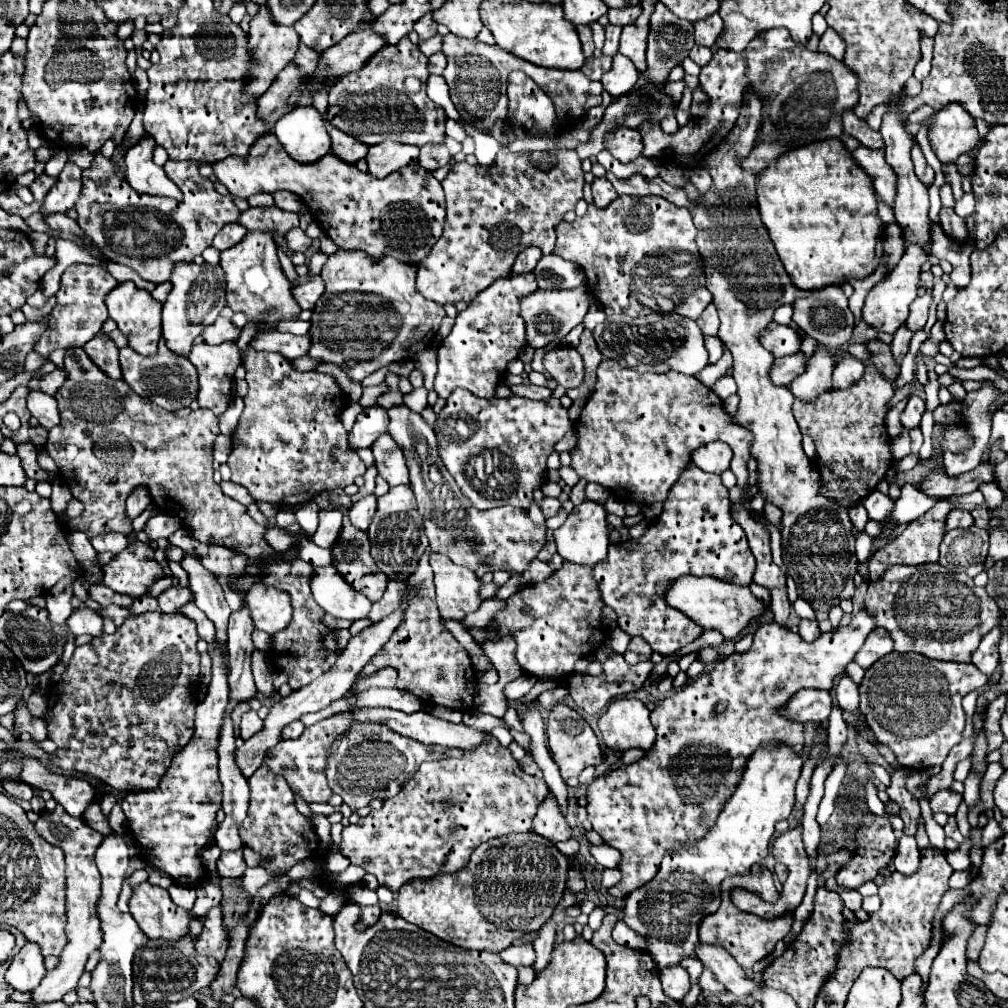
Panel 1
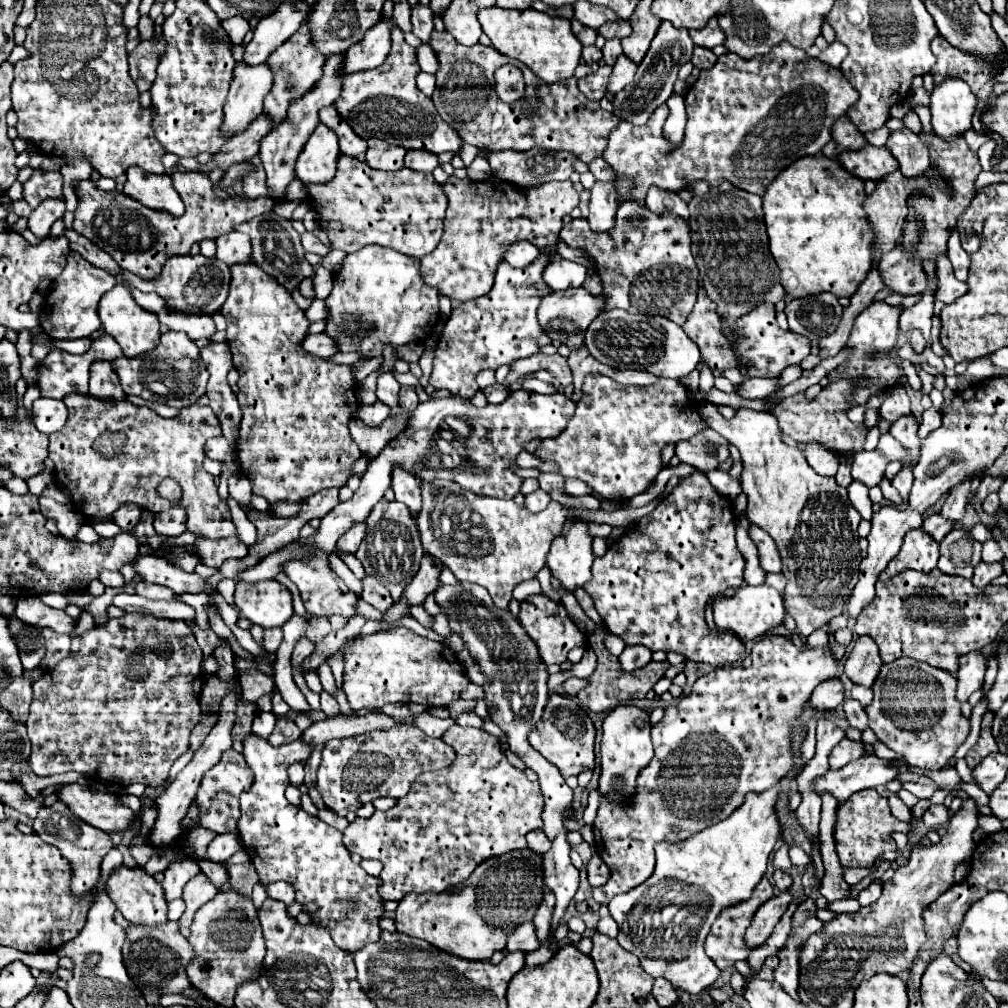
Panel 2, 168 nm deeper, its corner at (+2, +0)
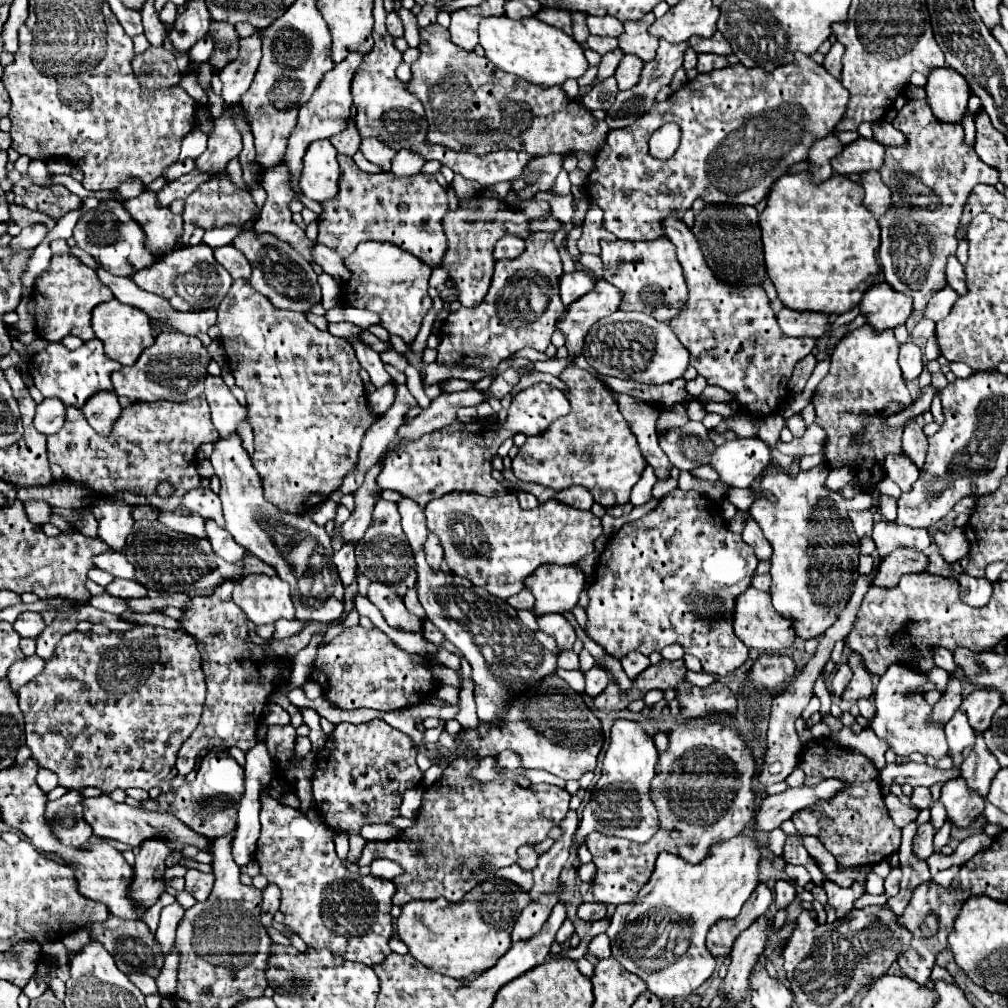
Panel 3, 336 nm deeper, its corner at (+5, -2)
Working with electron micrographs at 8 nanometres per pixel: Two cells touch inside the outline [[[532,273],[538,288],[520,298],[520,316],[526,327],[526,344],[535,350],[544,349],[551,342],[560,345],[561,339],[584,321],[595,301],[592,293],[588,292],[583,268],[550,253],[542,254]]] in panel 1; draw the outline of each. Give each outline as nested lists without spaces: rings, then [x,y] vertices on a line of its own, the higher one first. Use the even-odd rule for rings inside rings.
[[[553,253],[542,254],[532,273],[538,289],[562,290],[586,286],[583,268]]]
[[[587,286],[576,289],[545,290],[536,289],[520,298],[520,316],[526,327],[526,344],[537,350],[545,348],[547,344],[555,342],[560,345],[561,339],[584,321],[589,308],[594,302],[592,293],[588,292]]]

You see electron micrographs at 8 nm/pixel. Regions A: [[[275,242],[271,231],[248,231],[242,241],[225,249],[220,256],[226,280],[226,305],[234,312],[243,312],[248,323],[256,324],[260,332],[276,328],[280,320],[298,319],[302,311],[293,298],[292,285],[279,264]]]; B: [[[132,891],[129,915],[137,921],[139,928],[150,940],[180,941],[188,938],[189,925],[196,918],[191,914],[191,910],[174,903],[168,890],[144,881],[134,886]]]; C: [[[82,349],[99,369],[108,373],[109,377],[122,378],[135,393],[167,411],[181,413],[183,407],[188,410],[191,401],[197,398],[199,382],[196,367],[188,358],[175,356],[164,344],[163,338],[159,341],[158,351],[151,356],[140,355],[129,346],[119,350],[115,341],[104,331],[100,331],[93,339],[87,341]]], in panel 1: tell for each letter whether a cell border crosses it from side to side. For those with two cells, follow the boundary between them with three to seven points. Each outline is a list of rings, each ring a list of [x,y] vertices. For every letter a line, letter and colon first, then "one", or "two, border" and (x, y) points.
A: one
B: one
C: two, border (119, 350), (118, 361), (122, 377)

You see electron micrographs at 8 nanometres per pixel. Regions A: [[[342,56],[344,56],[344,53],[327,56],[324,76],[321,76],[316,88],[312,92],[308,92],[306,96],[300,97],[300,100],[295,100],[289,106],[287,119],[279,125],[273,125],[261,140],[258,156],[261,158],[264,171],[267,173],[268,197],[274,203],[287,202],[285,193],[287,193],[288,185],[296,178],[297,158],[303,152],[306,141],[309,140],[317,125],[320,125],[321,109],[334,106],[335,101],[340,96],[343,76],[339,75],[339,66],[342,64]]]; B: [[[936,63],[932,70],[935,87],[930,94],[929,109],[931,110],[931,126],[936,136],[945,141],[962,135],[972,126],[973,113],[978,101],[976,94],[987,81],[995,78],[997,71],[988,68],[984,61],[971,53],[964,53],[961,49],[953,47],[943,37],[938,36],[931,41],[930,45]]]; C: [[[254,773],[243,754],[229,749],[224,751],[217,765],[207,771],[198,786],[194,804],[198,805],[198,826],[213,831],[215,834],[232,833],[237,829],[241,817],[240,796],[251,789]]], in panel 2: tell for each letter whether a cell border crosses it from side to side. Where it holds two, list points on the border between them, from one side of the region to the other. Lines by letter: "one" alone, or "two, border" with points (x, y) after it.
A: one
B: two, border (935, 84), (945, 78), (959, 77), (975, 94)
C: one

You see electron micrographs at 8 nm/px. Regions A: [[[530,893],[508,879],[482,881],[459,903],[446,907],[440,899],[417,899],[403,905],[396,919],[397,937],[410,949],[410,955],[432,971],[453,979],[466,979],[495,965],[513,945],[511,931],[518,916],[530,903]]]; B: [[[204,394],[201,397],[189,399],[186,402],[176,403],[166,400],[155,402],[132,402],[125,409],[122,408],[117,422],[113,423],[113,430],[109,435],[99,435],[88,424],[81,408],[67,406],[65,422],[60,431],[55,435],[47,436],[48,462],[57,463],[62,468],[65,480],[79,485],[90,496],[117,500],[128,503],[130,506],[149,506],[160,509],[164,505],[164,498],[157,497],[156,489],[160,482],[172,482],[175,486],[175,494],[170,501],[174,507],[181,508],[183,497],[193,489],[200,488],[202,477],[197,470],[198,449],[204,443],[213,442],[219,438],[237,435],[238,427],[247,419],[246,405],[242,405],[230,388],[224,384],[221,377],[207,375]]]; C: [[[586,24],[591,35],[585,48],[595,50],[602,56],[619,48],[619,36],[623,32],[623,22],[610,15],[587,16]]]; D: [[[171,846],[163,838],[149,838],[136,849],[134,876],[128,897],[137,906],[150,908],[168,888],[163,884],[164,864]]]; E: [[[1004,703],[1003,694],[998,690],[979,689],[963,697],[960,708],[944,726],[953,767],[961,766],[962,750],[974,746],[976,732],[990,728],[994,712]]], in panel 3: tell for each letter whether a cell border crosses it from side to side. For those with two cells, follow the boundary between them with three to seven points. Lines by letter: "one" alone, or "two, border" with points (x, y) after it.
A: one
B: two, border (204, 395), (209, 409), (210, 420), (220, 437)
C: two, border (591, 35), (600, 34), (618, 38)
D: one
E: two, border (961, 708), (966, 720), (975, 732)

